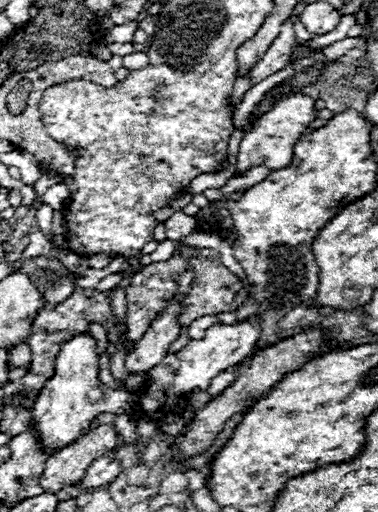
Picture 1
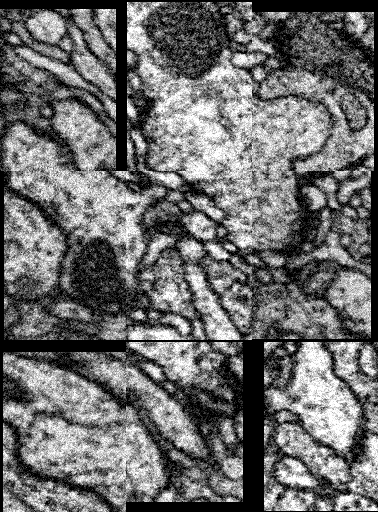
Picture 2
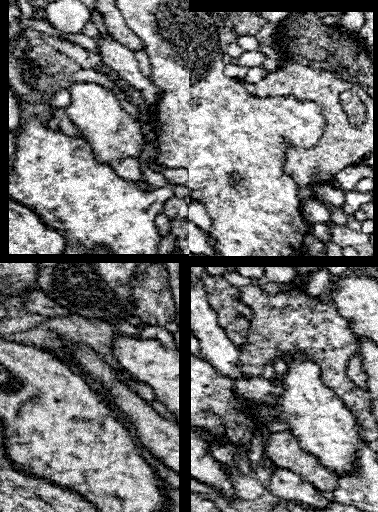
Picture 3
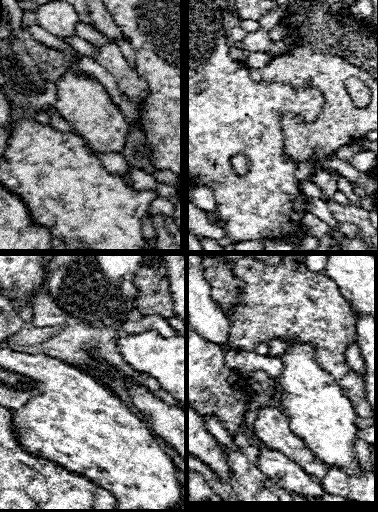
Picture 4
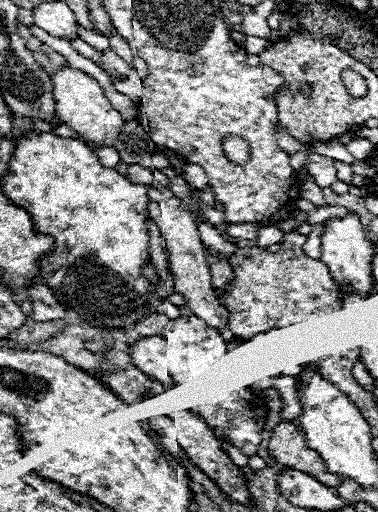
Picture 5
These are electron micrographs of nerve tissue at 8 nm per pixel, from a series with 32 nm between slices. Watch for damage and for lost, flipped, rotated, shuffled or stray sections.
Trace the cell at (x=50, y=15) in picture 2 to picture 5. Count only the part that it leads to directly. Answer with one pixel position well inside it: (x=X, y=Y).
(x=56, y=19)

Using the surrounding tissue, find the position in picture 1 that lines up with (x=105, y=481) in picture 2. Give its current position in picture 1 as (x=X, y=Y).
(x=278, y=470)

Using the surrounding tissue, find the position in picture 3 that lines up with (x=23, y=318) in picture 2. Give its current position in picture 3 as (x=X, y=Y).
(x=6, y=314)

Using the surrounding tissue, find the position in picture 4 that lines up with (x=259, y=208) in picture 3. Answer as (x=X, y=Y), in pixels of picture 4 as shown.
(x=263, y=190)

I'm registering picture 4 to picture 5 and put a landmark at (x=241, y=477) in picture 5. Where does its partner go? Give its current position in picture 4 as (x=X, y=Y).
(x=228, y=458)

